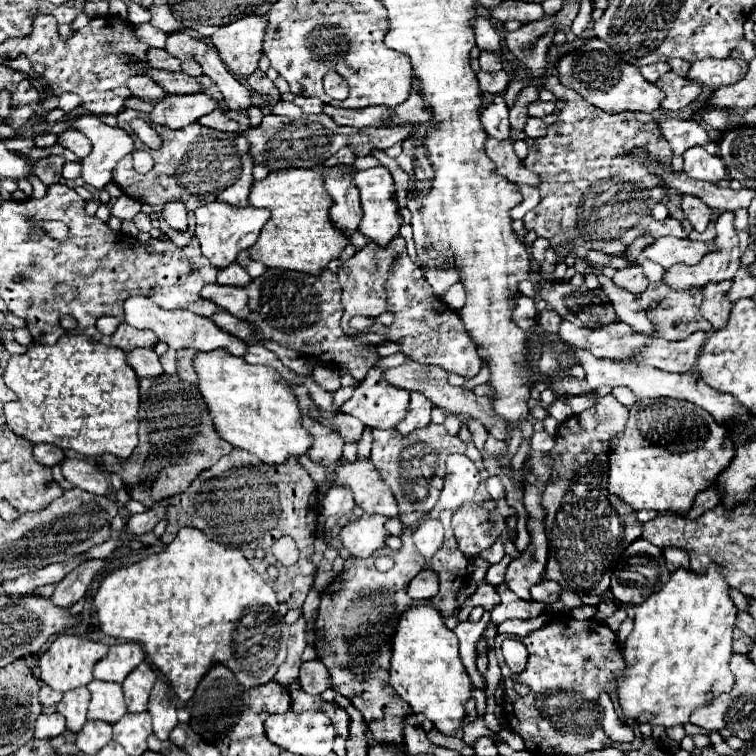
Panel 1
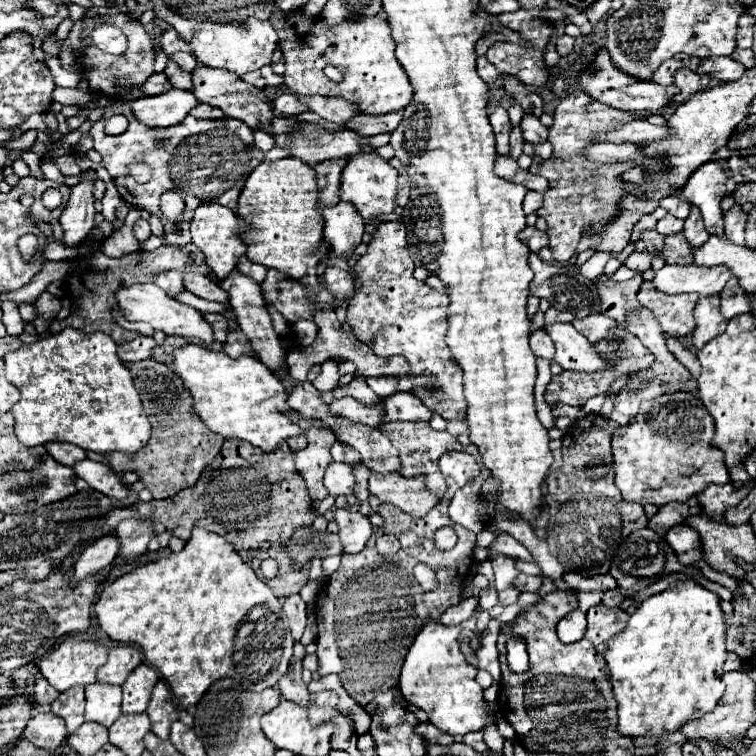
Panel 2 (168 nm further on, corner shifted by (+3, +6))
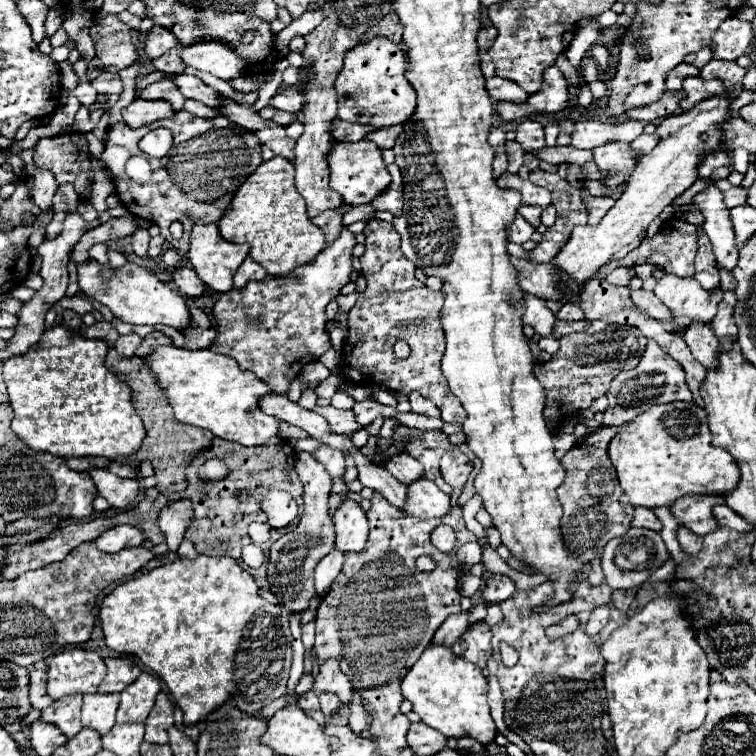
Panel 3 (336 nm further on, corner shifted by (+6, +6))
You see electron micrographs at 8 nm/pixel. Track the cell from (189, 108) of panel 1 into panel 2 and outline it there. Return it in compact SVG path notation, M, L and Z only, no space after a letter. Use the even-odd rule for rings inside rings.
M171 89L163 95L139 97L131 101L131 109L133 115L149 127L171 127L181 123L197 103L191 91Z

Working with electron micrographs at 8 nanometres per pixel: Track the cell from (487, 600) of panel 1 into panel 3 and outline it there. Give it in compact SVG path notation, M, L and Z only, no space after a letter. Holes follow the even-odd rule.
M458 613L458 615L450 615L434 633L432 643L436 645L444 645L444 647L452 647L462 633L468 629L468 613Z

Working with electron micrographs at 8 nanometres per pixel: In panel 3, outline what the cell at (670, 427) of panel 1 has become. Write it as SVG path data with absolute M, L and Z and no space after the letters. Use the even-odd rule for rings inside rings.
M668 403L668 405L652 405L648 411L621 426L620 437L616 437L608 455L618 473L618 481L622 487L622 503L626 505L642 505L642 507L662 507L674 503L684 495L728 495L740 481L740 469L728 451L710 445L712 433L708 429L708 419L702 407L692 403Z

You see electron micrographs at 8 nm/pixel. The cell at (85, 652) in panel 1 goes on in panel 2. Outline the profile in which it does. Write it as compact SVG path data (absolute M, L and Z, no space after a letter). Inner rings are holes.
M67 637L39 661L39 669L57 691L65 691L75 685L95 683L95 671L105 661L107 647L101 643Z

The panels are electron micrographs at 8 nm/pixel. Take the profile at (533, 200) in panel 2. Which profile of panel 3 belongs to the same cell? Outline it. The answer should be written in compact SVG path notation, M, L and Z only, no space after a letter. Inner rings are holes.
M520 207L518 211L520 211L520 215L522 215L530 225L534 225L534 229L538 229L542 209L538 209L538 207Z

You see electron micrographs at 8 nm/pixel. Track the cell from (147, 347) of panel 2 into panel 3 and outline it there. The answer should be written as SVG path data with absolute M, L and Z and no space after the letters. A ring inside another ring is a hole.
M136 333L122 335L122 337L118 337L118 341L116 341L114 349L116 349L116 351L118 351L118 355L122 355L122 357L132 357L132 355L134 355L134 351L136 351L136 347L140 345L140 341L142 341L142 337L140 337L140 335L136 335Z

